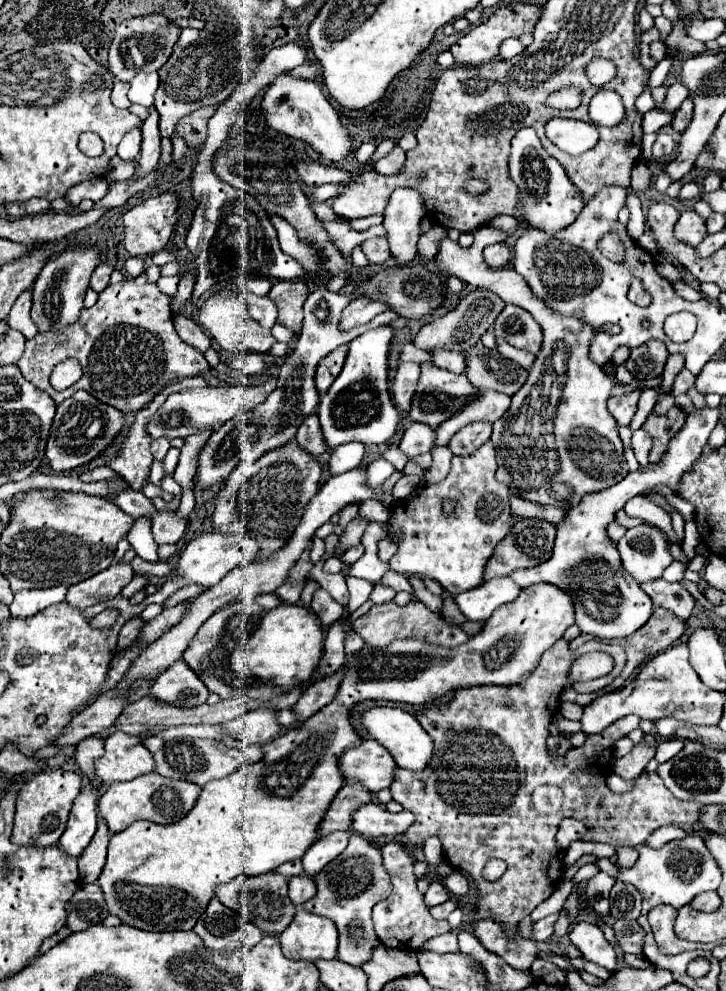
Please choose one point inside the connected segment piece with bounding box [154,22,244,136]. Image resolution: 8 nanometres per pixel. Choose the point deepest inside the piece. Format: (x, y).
(206, 72)

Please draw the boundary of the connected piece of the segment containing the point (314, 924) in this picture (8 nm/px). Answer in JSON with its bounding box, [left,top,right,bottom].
[280,908,338,960]

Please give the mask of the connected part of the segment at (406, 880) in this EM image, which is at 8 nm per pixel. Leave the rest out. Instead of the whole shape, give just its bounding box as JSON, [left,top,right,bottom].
[372,842,452,950]

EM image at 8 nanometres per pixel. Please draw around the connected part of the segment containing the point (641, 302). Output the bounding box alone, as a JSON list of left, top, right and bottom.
[628,280,650,306]

